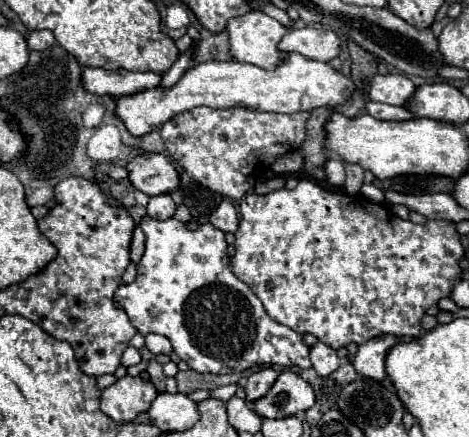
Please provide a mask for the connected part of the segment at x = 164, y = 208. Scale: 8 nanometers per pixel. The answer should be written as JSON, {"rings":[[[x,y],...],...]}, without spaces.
{"rings":[[[159,194],[159,196],[151,196],[149,204],[147,204],[147,216],[155,218],[155,220],[167,220],[175,214],[175,202],[171,200],[169,194]]]}

